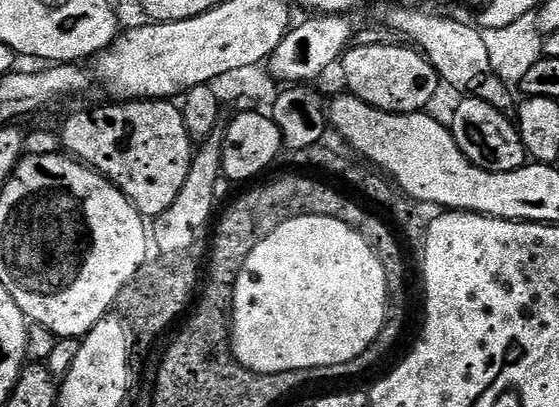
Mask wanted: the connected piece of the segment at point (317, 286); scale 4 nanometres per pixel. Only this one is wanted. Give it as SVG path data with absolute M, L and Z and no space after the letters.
M324 215L293 217L293 221L285 221L281 225L277 225L277 229L273 229L273 233L269 233L269 237L262 239L253 249L253 253L249 253L249 257L245 257L245 265L241 265L229 312L231 316L231 353L241 366L258 375L312 371L318 367L345 365L349 361L353 361L353 357L365 353L367 346L378 339L387 320L388 310L387 274L372 244L357 234L349 225L345 225L333 217Z

